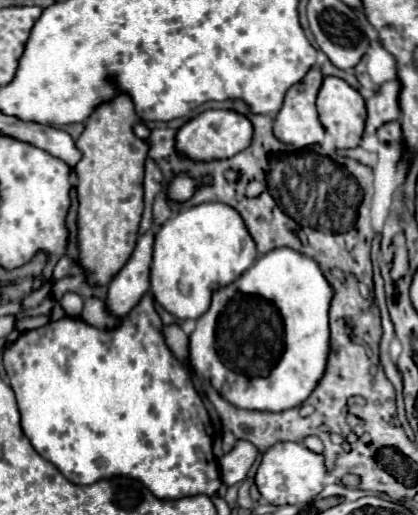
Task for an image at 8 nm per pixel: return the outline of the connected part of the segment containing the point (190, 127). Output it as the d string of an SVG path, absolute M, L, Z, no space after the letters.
M206 110L188 120L176 134L176 152L194 162L210 162L230 158L242 152L252 140L252 124L246 116L234 110Z

